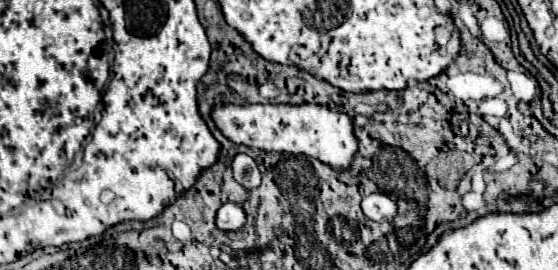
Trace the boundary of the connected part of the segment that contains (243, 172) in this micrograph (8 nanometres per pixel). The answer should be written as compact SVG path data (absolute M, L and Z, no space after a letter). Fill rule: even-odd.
M238 153L232 160L232 172L234 179L246 189L254 189L261 184L261 172L250 155Z

